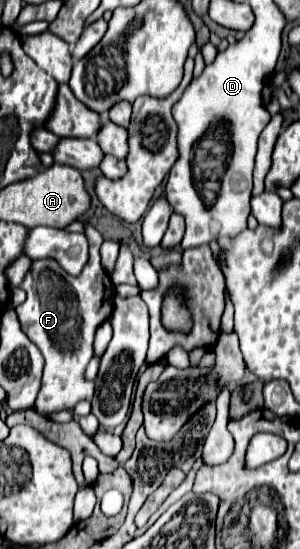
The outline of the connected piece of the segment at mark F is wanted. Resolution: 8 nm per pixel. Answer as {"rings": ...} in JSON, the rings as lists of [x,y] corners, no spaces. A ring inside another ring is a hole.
{"rings":[[[84,222],[84,234],[88,238],[88,262],[80,276],[70,276],[56,260],[32,262],[20,288],[26,292],[24,304],[16,306],[18,320],[24,334],[40,348],[46,358],[42,388],[36,398],[36,410],[50,414],[58,410],[72,410],[76,402],[90,400],[94,382],[84,380],[84,370],[92,358],[92,342],[96,328],[112,314],[114,288],[110,276],[100,264],[100,244],[104,242],[100,232]]]}

